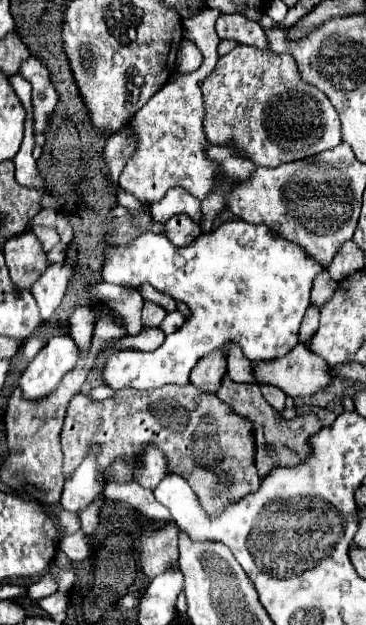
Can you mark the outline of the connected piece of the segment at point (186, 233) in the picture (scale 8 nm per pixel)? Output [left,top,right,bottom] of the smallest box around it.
[166,215,202,246]

